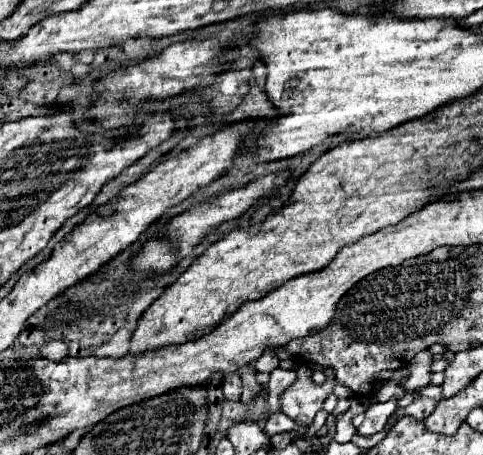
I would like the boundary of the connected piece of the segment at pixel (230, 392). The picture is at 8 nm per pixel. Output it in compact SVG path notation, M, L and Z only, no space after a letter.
M227 374L223 380L223 394L227 400L239 400L241 398L241 378L239 374Z

